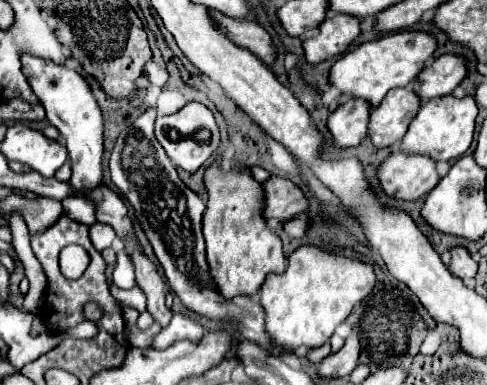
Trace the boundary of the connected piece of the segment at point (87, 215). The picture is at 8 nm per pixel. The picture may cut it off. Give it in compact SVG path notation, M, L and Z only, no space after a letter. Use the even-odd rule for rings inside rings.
M78 195L78 197L68 197L62 201L64 205L64 213L68 213L68 217L72 217L72 221L80 221L84 225L94 225L96 223L96 215L94 215L94 205Z

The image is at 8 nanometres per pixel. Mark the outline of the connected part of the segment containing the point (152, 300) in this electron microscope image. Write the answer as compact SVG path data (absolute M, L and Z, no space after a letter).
M128 245L126 249L136 265L136 285L146 295L146 311L154 317L154 321L158 321L162 327L166 327L168 321L172 319L172 311L166 309L166 305L164 305L164 295L166 295L164 279L156 273L156 267L148 257L138 253L132 245Z

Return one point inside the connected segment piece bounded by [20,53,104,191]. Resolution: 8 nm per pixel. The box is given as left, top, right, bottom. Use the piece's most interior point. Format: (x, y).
(70, 107)

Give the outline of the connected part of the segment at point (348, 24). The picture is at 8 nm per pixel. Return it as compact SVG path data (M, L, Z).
M334 15L320 23L318 33L302 41L304 59L308 63L320 63L342 55L346 47L360 35L360 23L348 15Z

